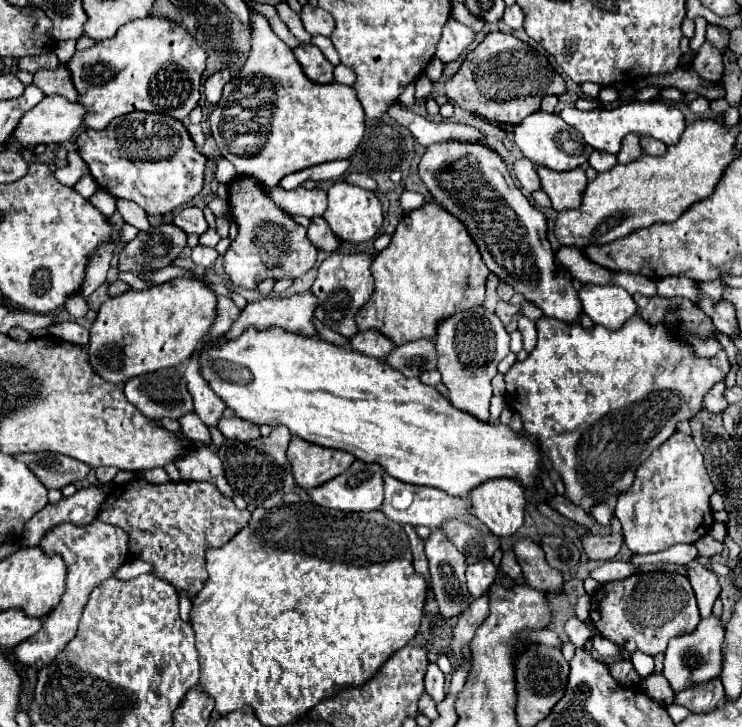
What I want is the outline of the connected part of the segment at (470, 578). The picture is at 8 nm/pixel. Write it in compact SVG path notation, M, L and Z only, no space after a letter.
M480 560L472 566L468 566L466 570L466 584L468 590L474 598L480 598L482 594L486 594L488 586L492 584L492 580L496 580L498 568L494 566L492 560Z

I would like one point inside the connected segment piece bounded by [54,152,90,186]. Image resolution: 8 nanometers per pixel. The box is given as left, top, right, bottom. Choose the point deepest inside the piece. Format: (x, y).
(76, 168)

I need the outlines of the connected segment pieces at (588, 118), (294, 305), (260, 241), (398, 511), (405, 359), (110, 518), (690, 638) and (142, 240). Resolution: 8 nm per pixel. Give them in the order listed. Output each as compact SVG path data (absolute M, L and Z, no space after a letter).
M652 100L652 102L630 102L624 104L620 108L614 110L590 110L590 112L582 112L576 106L566 106L560 112L560 118L574 126L584 140L594 148L594 150L602 150L608 154L618 154L620 150L620 142L626 134L634 133L640 136L650 136L656 140L662 140L664 144L676 144L686 128L684 124L684 116L682 112L668 102L660 102L660 100Z
M312 292L296 294L290 298L264 298L260 302L250 302L226 336L236 338L248 326L256 326L260 330L270 326L282 326L288 332L316 336L316 328L312 326L314 310L316 298L312 296Z
M238 176L230 184L230 206L232 206L234 222L238 224L238 236L230 244L228 252L224 254L224 272L228 274L228 278L232 280L234 286L240 286L240 288L256 288L266 278L274 278L274 280L280 280L280 278L300 278L300 276L304 276L314 266L318 248L308 240L306 228L298 226L286 212L282 212L268 198L268 194L264 192L264 188L254 178Z
M384 474L384 504L382 504L382 512L398 522L398 524L414 524L414 526L430 526L432 530L436 530L444 520L450 518L462 518L468 524L480 528L482 532L488 532L488 528L484 528L484 524L480 524L480 520L476 520L476 516L472 516L470 510L470 500L468 498L458 498L458 496L448 496L446 492L440 492L438 488L428 488L428 486L414 486L414 484L406 484L400 482L388 474Z
M416 340L404 346L396 346L386 358L386 362L408 378L420 376L420 366L422 366L422 372L434 370L436 368L434 340Z
M142 476L128 486L116 488L100 508L100 520L120 526L128 534L128 552L132 558L152 564L152 574L168 580L176 592L186 592L190 600L208 580L204 552L208 546L222 546L240 532L250 520L248 510L238 510L234 502L208 482L166 482L150 484Z
M716 616L700 620L698 628L692 634L684 634L684 636L670 640L666 654L664 654L662 674L670 682L674 692L686 690L690 686L696 686L696 684L702 684L702 682L708 682L708 680L720 676L722 640L724 640L724 628L720 624L720 618L716 618Z
M176 224L152 226L148 232L140 232L120 252L120 270L134 274L144 270L158 270L170 266L172 260L186 246L186 232Z

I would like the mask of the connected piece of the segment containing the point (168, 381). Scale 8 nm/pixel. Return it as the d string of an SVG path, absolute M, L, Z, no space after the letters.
M176 368L136 376L126 382L124 394L144 416L154 420L164 416L180 418L194 410L192 396Z

